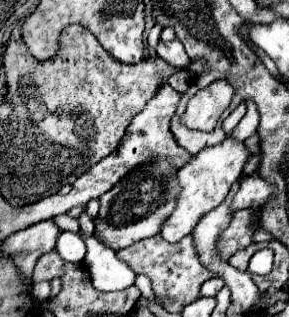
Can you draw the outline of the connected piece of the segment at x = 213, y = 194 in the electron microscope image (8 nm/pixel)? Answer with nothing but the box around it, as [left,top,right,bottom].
[159,137,249,243]

